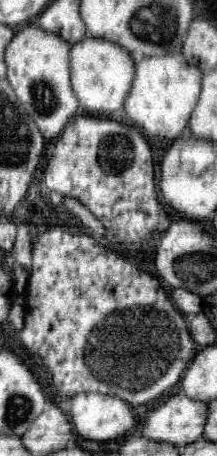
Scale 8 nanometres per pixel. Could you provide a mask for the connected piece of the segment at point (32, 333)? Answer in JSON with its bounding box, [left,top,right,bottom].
[20,231,197,407]

